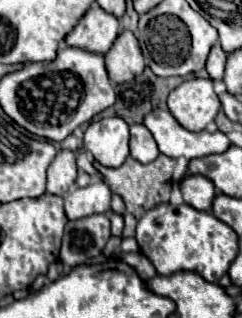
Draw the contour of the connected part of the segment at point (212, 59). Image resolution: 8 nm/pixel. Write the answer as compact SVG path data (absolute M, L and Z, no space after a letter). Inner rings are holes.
M214 44L206 62L206 70L212 80L222 80L224 68L226 68L226 52L222 50L220 44Z

